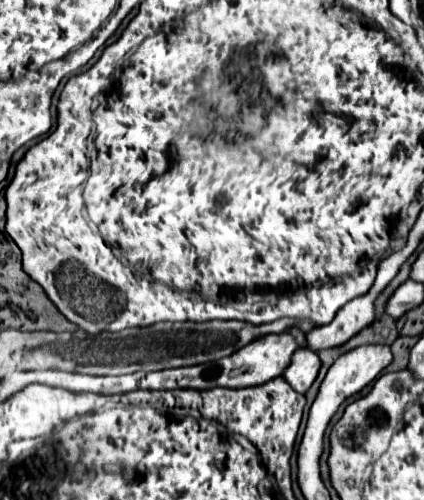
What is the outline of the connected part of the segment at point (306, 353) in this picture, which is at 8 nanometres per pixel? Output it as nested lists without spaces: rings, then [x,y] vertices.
[[[302,347],[294,353],[288,369],[284,371],[284,379],[298,393],[306,393],[312,387],[314,379],[318,377],[318,371],[320,371],[320,357],[308,347]]]

